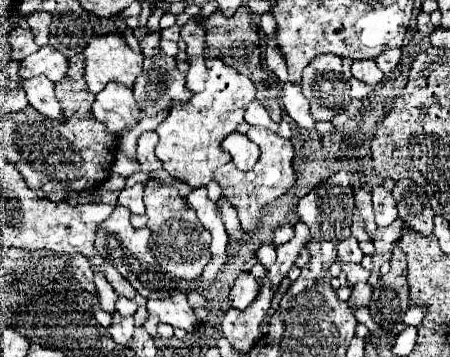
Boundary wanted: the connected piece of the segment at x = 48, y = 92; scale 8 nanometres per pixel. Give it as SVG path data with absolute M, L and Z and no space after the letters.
M32 77L22 81L22 89L28 95L28 103L42 115L56 119L60 115L60 103L54 97L54 83L46 77Z

